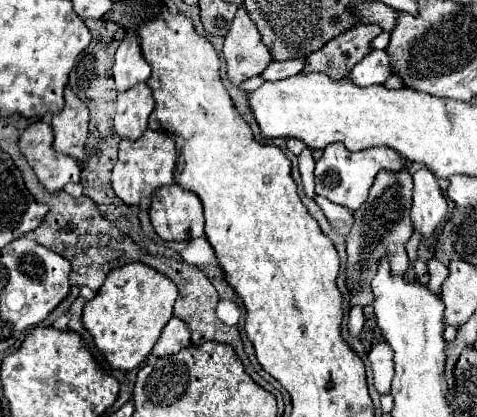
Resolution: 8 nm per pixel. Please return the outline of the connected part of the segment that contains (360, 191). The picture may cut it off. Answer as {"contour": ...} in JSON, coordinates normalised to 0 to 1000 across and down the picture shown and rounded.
{"contour":[[[694,343],[690,353],[681,353],[677,376],[660,396],[660,439],[665,439],[660,463],[686,472],[694,487],[706,487],[736,506],[748,506],[765,487],[769,458],[778,453],[795,410],[807,405],[820,415],[836,415],[845,405],[866,405],[866,400],[870,400],[870,391],[841,376],[820,353],[778,353],[778,357],[740,367],[723,353],[715,353],[715,343]]]}

